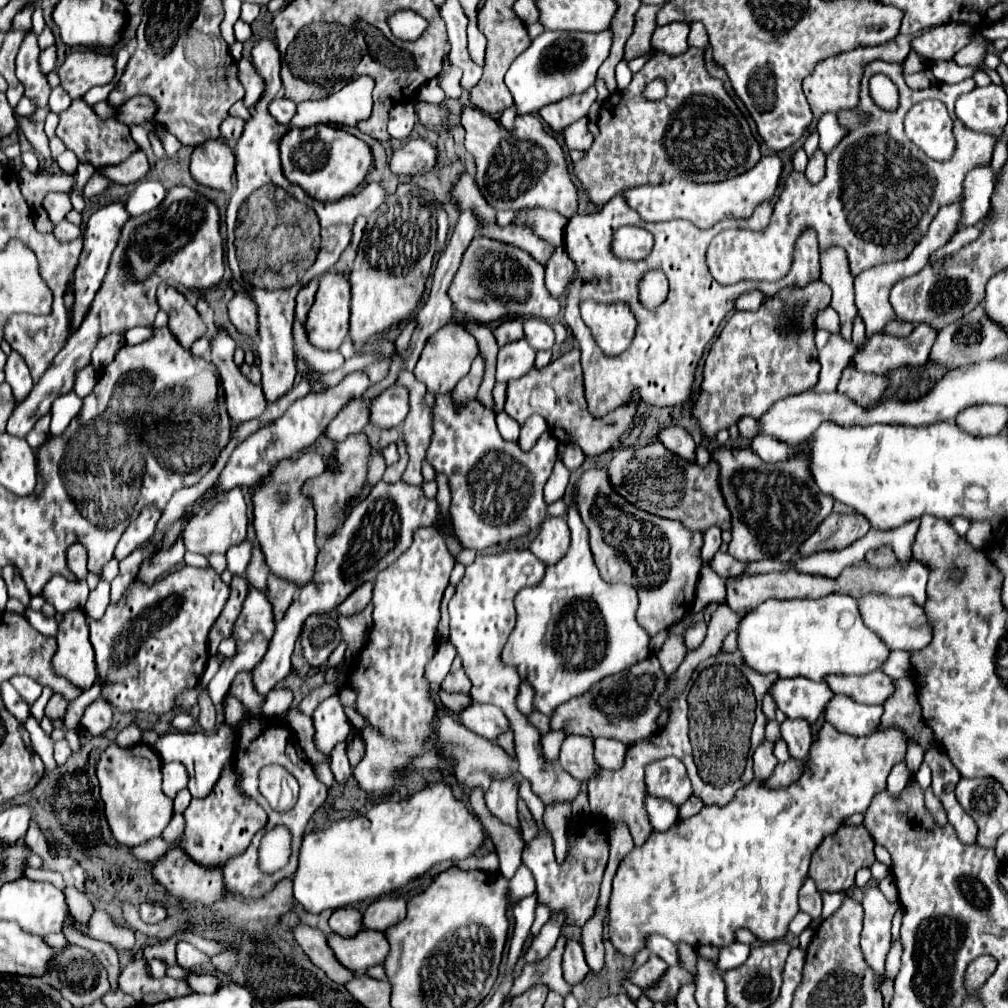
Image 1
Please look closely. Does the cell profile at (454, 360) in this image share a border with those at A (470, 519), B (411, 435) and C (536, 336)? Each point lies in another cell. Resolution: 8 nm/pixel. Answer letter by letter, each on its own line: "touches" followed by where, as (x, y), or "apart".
A: touches (443, 393)
B: touches (420, 381)
C: apart

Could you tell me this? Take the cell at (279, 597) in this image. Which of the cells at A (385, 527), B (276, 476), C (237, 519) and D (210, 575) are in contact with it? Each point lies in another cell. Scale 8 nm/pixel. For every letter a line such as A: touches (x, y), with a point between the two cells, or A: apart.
A: touches (287, 608)
B: touches (285, 582)
C: apart
D: apart

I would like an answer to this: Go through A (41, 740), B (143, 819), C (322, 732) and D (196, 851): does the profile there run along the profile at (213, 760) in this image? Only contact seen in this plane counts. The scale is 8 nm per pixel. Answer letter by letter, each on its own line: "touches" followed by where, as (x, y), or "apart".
A: apart
B: touches (157, 754)
C: apart
D: touches (216, 783)

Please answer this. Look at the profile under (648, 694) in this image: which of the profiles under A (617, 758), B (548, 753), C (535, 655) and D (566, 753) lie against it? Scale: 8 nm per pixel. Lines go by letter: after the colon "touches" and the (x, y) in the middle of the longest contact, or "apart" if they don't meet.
A: touches (613, 739)
B: touches (560, 730)
C: touches (599, 681)
D: touches (581, 735)

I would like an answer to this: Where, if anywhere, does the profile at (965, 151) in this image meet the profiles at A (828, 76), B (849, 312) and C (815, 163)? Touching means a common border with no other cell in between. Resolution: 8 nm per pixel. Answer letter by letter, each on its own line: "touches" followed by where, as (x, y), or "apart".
A: touches (861, 80)
B: touches (846, 254)
C: touches (823, 176)

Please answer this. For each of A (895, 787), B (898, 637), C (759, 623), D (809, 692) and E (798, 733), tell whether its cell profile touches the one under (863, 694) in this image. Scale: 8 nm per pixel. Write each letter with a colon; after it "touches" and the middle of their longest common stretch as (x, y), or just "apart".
A: apart
B: apart
C: touches (853, 674)
D: touches (829, 686)
E: apart

